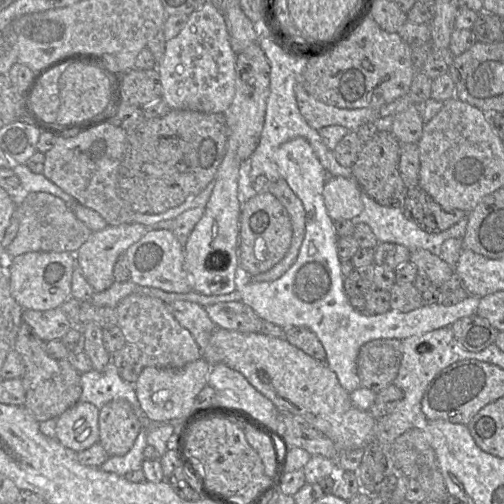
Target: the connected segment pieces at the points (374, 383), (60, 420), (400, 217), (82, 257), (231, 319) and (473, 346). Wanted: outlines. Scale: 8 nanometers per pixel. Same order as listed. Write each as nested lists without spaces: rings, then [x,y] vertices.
[[[380,338],[362,345],[357,356],[362,387],[378,393],[393,384],[402,361],[402,341]]]
[[[78,401],[57,418],[55,439],[77,453],[99,441],[99,410],[91,403]]]
[[[363,191],[361,194],[361,199],[363,203],[363,210],[359,216],[351,221],[353,221],[355,225],[358,223],[367,224],[371,228],[379,243],[387,242],[399,244],[405,246],[409,250],[425,249],[440,257],[442,242],[445,242],[450,238],[463,239],[466,234],[468,224],[467,217],[443,232],[427,233],[413,222],[409,221],[404,216],[401,207],[388,207],[380,205]]]
[[[126,223],[117,226],[108,225],[105,229],[92,232],[88,240],[75,253],[76,267],[78,266],[94,293],[108,289],[114,282],[114,265],[118,257],[133,244],[138,242],[146,233],[148,227],[140,223]]]
[[[224,302],[204,307],[216,327],[241,333],[260,333],[262,319],[243,302]]]
[[[471,315],[452,324],[456,341],[471,352],[481,352],[495,342],[499,333],[486,319]]]

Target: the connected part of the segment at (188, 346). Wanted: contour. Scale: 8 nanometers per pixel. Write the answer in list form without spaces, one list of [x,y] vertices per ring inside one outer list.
[[[131,294],[115,307],[118,327],[126,343],[136,345],[144,354],[144,366],[181,368],[200,359],[201,351],[188,330],[183,328],[162,300],[140,294]]]

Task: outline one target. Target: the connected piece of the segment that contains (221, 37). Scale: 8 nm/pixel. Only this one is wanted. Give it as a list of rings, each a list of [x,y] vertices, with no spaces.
[[[208,1],[192,12],[179,34],[166,42],[166,50],[157,65],[162,85],[162,99],[172,110],[225,114],[235,95],[236,55],[231,49],[223,13]]]

